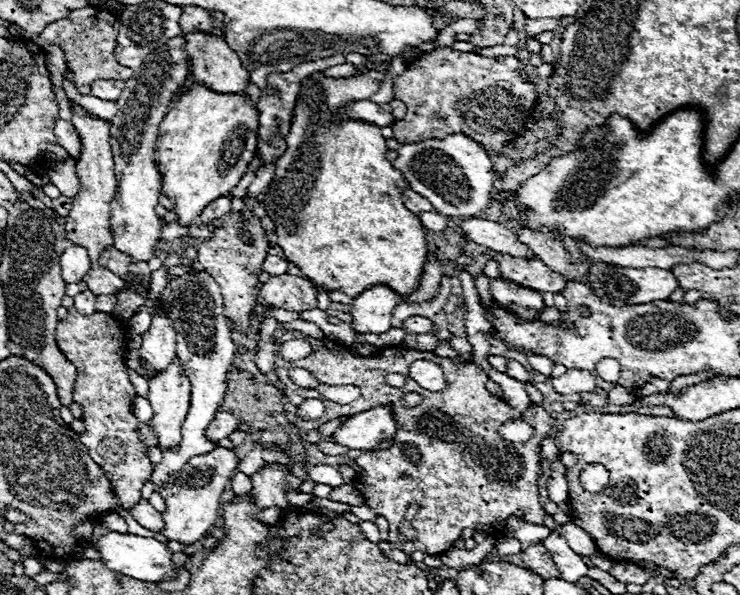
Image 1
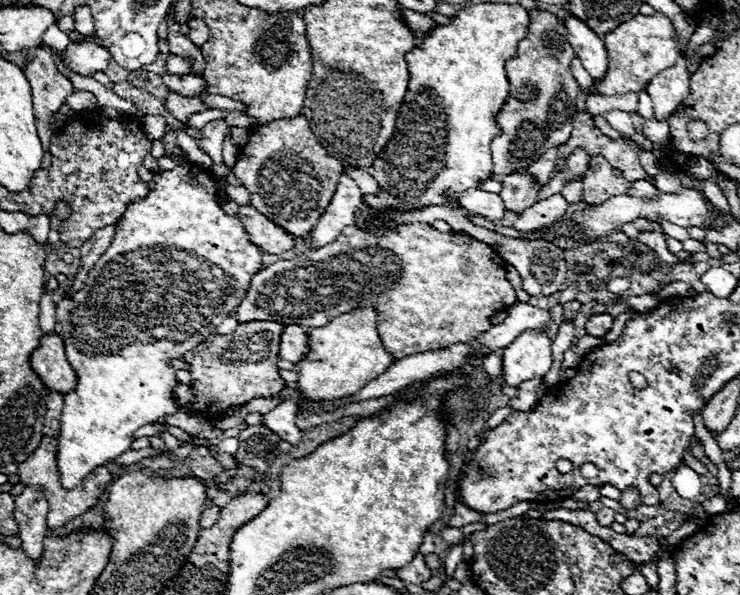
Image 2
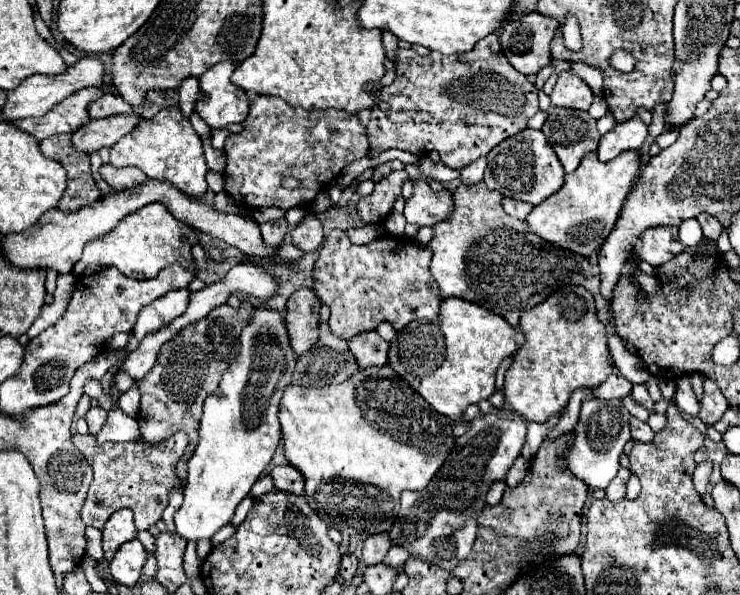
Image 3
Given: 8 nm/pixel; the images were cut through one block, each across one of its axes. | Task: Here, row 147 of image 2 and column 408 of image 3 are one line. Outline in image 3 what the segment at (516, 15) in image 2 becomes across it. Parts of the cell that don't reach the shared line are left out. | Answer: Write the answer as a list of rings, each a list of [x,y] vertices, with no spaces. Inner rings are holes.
[[[372,366],[368,370],[358,370],[354,372],[346,382],[342,384],[332,384],[332,386],[324,386],[324,388],[302,388],[302,386],[288,386],[284,390],[284,396],[280,400],[280,410],[278,410],[278,418],[280,418],[280,424],[282,424],[282,436],[284,436],[284,442],[286,442],[286,458],[292,466],[296,466],[304,478],[306,478],[306,502],[318,510],[320,518],[340,530],[344,536],[372,536],[372,534],[380,534],[380,532],[386,532],[390,530],[396,514],[398,514],[398,508],[400,508],[400,494],[404,490],[424,490],[430,480],[436,476],[436,472],[442,468],[444,460],[448,458],[450,450],[454,448],[456,444],[456,436],[452,434],[452,424],[446,416],[438,414],[436,410],[430,408],[430,404],[420,398],[398,374],[394,374],[394,370],[390,366]]]

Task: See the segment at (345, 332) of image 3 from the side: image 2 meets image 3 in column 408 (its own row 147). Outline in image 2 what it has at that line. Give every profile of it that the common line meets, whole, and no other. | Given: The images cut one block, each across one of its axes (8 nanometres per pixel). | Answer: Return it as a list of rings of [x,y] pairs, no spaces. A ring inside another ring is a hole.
[[[298,116],[294,120],[276,120],[274,124],[254,128],[248,142],[240,148],[238,166],[234,168],[234,176],[238,178],[238,182],[250,192],[250,204],[292,236],[304,236],[314,228],[314,224],[330,204],[342,172],[342,164],[328,156],[328,152],[318,144],[304,116]]]

